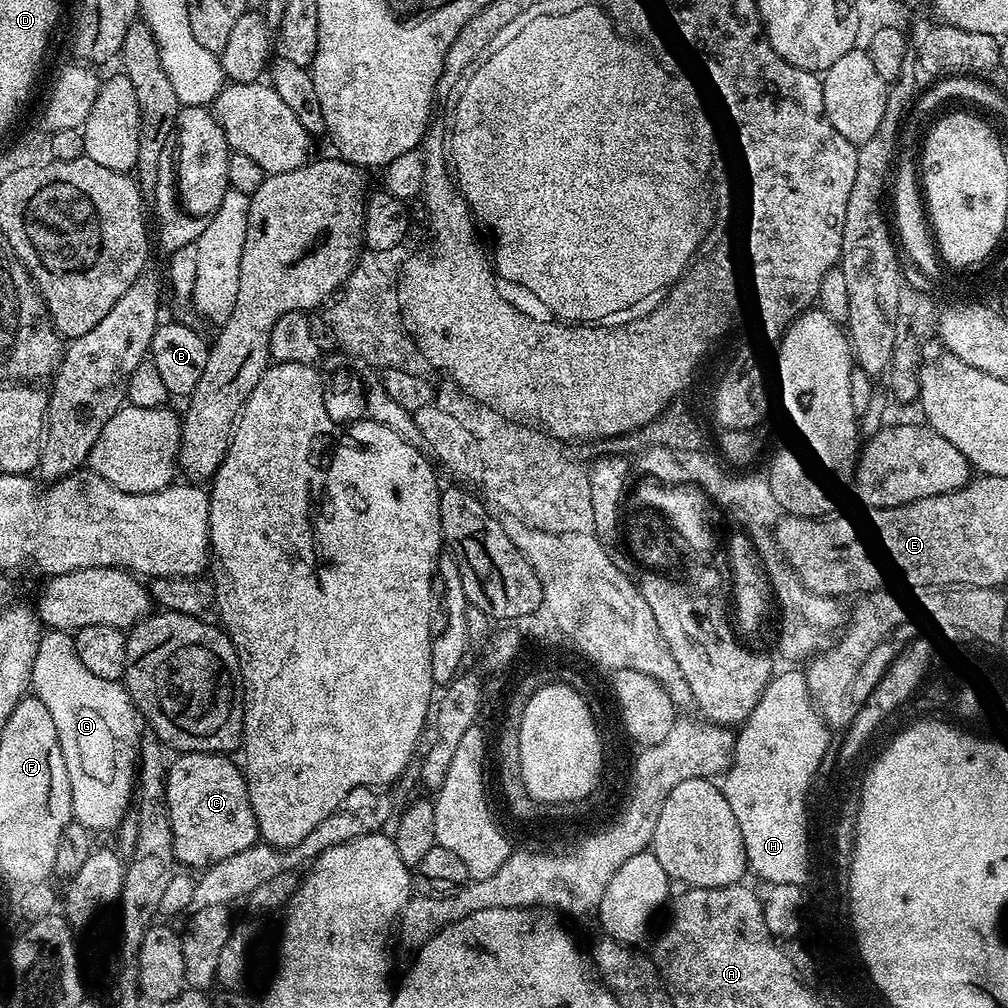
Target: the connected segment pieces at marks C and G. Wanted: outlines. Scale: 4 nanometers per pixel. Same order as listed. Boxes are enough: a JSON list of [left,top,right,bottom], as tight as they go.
[[164,752,257,870],[32,630,138,834]]

